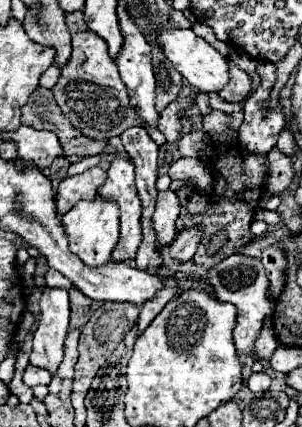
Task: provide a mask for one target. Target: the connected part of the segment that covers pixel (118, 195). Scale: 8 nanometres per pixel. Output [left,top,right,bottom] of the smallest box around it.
[100,155,142,261]

